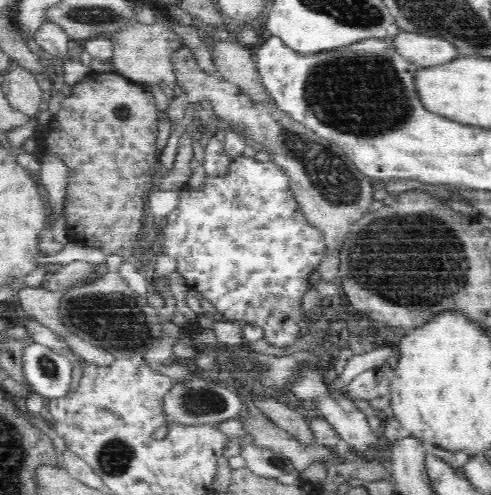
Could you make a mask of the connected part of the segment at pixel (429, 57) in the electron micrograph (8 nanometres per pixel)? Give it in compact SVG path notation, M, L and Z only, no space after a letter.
M402 31L394 36L395 50L418 68L448 63L459 57L459 48L442 37Z

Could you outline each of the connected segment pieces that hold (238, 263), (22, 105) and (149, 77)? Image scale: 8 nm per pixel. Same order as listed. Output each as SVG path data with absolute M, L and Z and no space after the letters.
M242 155L233 157L230 168L224 176L207 176L204 181L202 190L193 190L193 188L184 187L178 206L170 214L167 214L167 224L162 230L164 238L157 244L160 247L160 255L172 256L177 260L176 271L184 277L186 285L192 290L197 290L202 297L216 307L217 315L220 318L234 321L244 321L244 324L254 324L260 326L263 330L263 338L268 344L282 348L288 346L294 339L297 339L302 333L305 333L305 320L302 313L302 296L309 286L312 286L312 281L316 277L317 266L320 264L326 248L324 237L313 226L309 226L305 222L305 218L300 213L300 208L297 206L296 199L292 193L292 188L289 188L288 177L279 166L273 162L260 162L254 158L244 157Z
M12 66L3 73L1 89L8 99L9 105L26 116L35 117L40 111L42 93L38 87L37 78L32 71Z
M140 22L128 23L123 29L110 34L114 46L114 56L111 63L114 65L114 72L124 75L134 82L144 82L149 86L164 83L175 87L175 67L172 66L172 56L182 49L184 40L170 30L166 24L140 24Z

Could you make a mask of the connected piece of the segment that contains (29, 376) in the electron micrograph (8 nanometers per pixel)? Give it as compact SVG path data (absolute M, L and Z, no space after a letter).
M28 341L22 350L24 379L36 394L49 400L59 400L70 392L72 363L42 344Z

